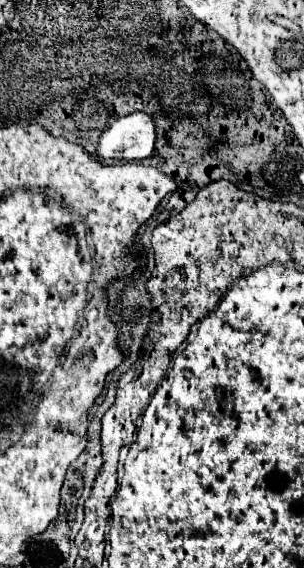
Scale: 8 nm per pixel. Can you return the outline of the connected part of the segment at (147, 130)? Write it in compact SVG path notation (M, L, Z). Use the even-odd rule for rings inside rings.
M145 113L117 119L101 133L95 149L97 159L147 159L153 155L155 123Z

